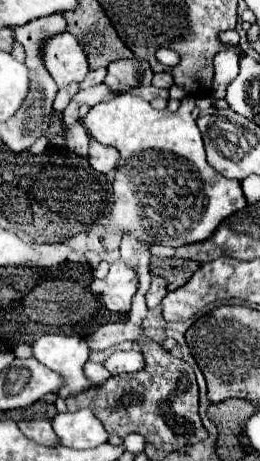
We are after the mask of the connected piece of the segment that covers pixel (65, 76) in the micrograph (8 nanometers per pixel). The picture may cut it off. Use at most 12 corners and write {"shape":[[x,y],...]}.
{"shape":[[69,31],[49,37],[41,57],[59,89],[81,83],[87,57]]}

